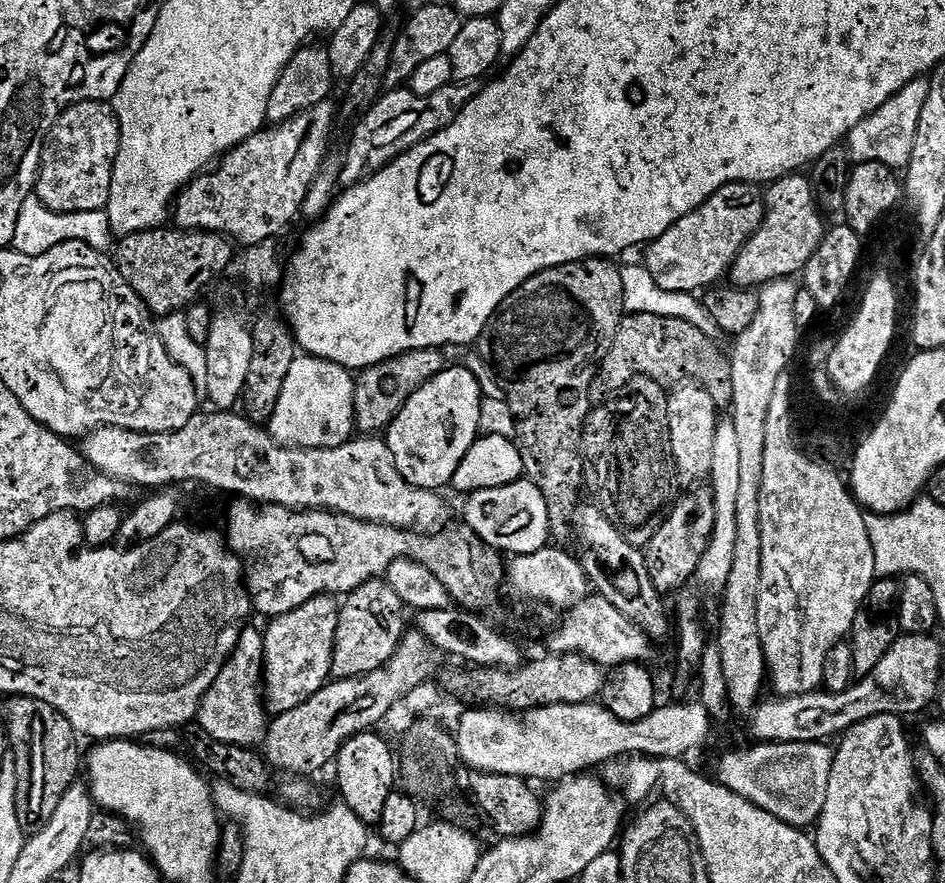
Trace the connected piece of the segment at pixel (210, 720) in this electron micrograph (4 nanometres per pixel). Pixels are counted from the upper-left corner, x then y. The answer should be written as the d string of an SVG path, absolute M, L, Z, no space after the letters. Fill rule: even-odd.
M238 647L232 652L218 674L214 686L210 686L204 701L200 704L198 727L206 730L210 738L218 738L218 742L223 744L255 749L263 745L270 725L270 716L262 695L264 658L260 654L247 656L244 651L243 647Z

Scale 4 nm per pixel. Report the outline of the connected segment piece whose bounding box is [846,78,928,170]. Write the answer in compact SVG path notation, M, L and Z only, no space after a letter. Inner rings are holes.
M917 78L902 86L883 106L858 122L848 133L846 145L852 151L853 161L878 162L893 170L907 169L908 159L918 130L918 118L928 97L928 80Z

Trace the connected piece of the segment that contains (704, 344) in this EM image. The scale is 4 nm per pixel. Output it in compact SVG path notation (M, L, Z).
M634 313L625 315L618 326L618 334L614 334L614 342L610 350L600 361L600 369L596 372L597 379L610 378L627 382L633 376L645 376L651 380L659 380L668 386L675 386L685 378L691 378L695 383L701 384L714 398L717 409L724 410L732 402L732 361L719 348L720 345L715 339L707 337L696 326L682 318L659 317L657 314Z

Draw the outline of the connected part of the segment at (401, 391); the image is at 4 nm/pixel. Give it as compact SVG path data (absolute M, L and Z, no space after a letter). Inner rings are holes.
M419 348L418 351L404 352L390 359L363 369L355 379L355 420L356 429L363 435L383 433L398 410L426 383L444 371L446 361L443 351L436 348Z

